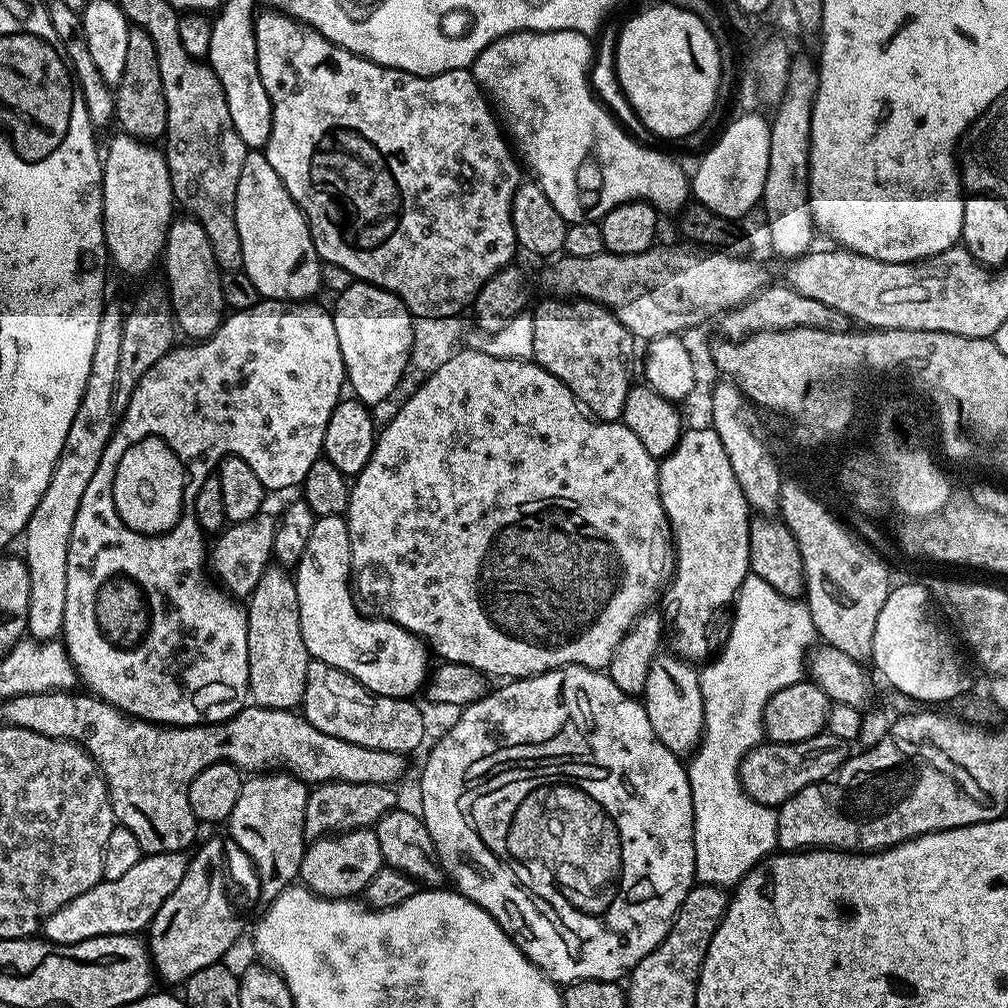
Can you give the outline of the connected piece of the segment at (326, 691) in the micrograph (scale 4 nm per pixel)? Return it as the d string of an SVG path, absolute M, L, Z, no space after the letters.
M309 659L302 715L315 728L322 730L322 734L334 734L334 738L342 738L346 742L354 742L358 746L366 746L374 750L411 754L424 740L424 716L412 703L413 701L408 698L374 694L366 686L359 684L350 674L331 668L321 660Z

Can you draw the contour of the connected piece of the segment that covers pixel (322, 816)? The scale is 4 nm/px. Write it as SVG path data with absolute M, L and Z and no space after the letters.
M331 780L317 784L308 793L304 815L304 839L311 842L337 832L349 832L355 828L372 828L390 809L397 807L397 789L390 784L374 782L338 782Z

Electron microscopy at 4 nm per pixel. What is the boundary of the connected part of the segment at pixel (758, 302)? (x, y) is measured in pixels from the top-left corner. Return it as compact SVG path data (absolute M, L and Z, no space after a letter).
M783 283L765 286L758 295L746 303L738 305L719 317L720 328L729 341L743 342L758 332L777 332L778 330L794 330L795 328L821 328L831 332L849 331L850 321L838 310L830 306L822 306L822 302L814 302L814 298L806 298Z

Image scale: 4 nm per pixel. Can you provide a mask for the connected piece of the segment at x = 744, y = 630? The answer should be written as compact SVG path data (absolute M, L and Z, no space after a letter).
M750 574L742 582L734 611L736 613L732 616L732 629L728 632L728 641L725 642L720 657L718 652L715 659L699 669L704 703L704 735L700 737L700 743L696 751L691 753L690 763L687 765L694 806L696 880L702 884L715 884L722 889L739 884L740 879L755 864L777 851L777 809L754 802L754 798L744 793L740 784L740 763L750 749L765 739L764 707L768 700L778 694L778 690L801 680L806 672L810 649L818 640L814 618L810 618L807 603L800 598L778 594L778 590L770 586L770 582L762 582L762 578L757 576Z

